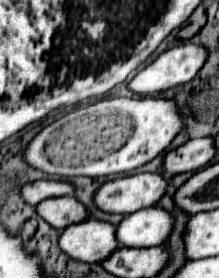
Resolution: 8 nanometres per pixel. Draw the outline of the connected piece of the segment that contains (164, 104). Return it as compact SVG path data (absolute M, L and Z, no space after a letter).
M106 97L100 99L88 107L78 107L64 115L62 119L54 121L52 125L44 127L26 147L24 161L32 167L58 175L58 177L108 177L116 173L128 173L134 171L160 153L168 149L168 145L174 141L174 137L184 129L184 117L178 109L178 103L174 99L158 99L158 97Z

